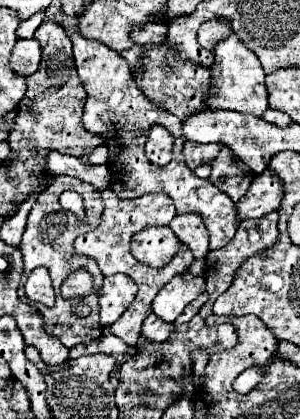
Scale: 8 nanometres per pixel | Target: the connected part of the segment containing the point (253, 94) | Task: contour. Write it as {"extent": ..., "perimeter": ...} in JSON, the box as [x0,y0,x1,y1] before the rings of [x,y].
{"extent":[205,18,267,116],"perimeter":[[[215,18],[217,22],[223,22],[225,26],[229,26],[229,36],[219,40],[213,48],[215,54],[215,62],[211,66],[211,94],[205,100],[205,104],[211,110],[235,110],[242,114],[253,114],[259,116],[267,110],[267,90],[265,90],[265,72],[263,66],[259,62],[259,58],[255,56],[255,52],[251,52],[235,34],[235,30],[231,28],[231,20],[229,18]]]}

